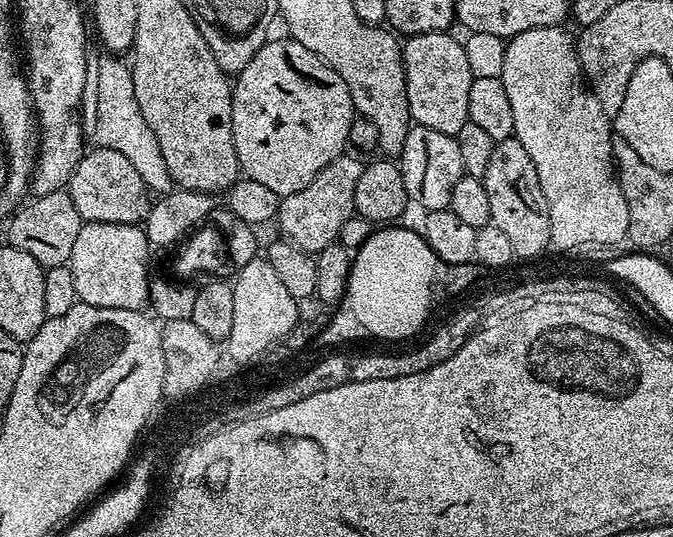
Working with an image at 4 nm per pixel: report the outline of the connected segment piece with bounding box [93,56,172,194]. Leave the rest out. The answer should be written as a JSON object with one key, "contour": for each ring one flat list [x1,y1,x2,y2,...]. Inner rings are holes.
{"contour":[[105,56,94,72,94,132,96,142,104,148,118,150,129,158,143,182,155,193,162,194,171,189,171,176,163,161,161,150,153,131,145,124,145,118,134,98,131,67,118,56]]}

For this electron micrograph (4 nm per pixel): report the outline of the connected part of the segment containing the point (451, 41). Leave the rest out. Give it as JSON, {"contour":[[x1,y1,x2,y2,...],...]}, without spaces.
{"contour":[[451,31,427,32,407,37,402,44,406,102,410,102,413,121,447,136,456,136,470,123,470,86,474,79,463,43,452,35]]}

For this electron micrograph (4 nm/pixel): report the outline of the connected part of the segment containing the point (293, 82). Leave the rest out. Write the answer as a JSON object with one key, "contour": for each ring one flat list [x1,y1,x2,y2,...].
{"contour":[[291,38,269,39,250,58,250,62,238,73,232,89,232,125,234,126,234,150,241,173,273,192,277,198,298,194,330,162,345,151,348,135,352,132,354,109,346,82,334,74,329,64,316,53,306,50,302,42]]}

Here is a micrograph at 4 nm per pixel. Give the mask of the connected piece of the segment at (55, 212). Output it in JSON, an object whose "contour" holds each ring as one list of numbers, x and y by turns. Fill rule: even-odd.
{"contour":[[68,191,42,194,21,203,12,213,6,224,7,243,13,248,22,250,22,254,30,254,30,258,34,258,34,262,38,262,43,269,68,264,72,259,74,241,78,239,81,223,78,210,74,210,74,202]]}

